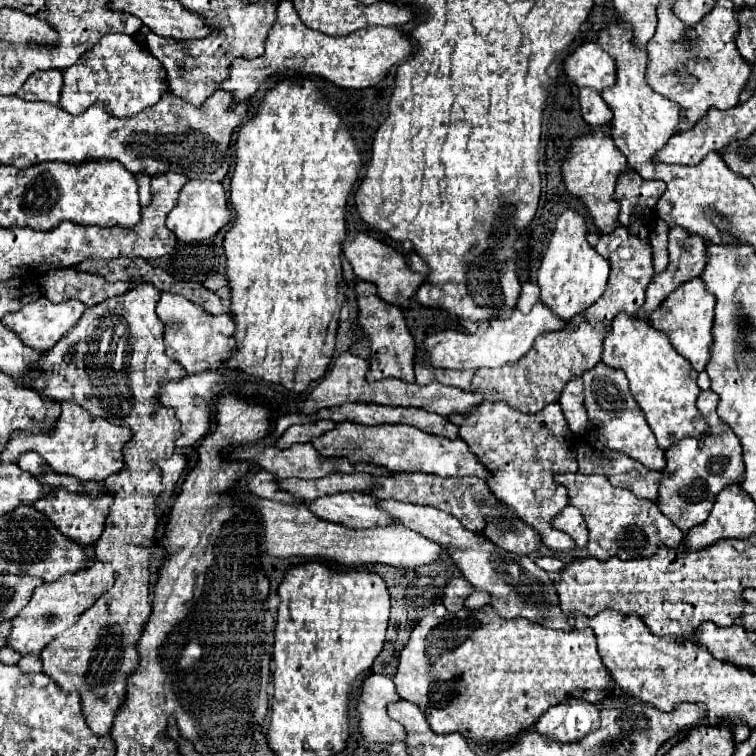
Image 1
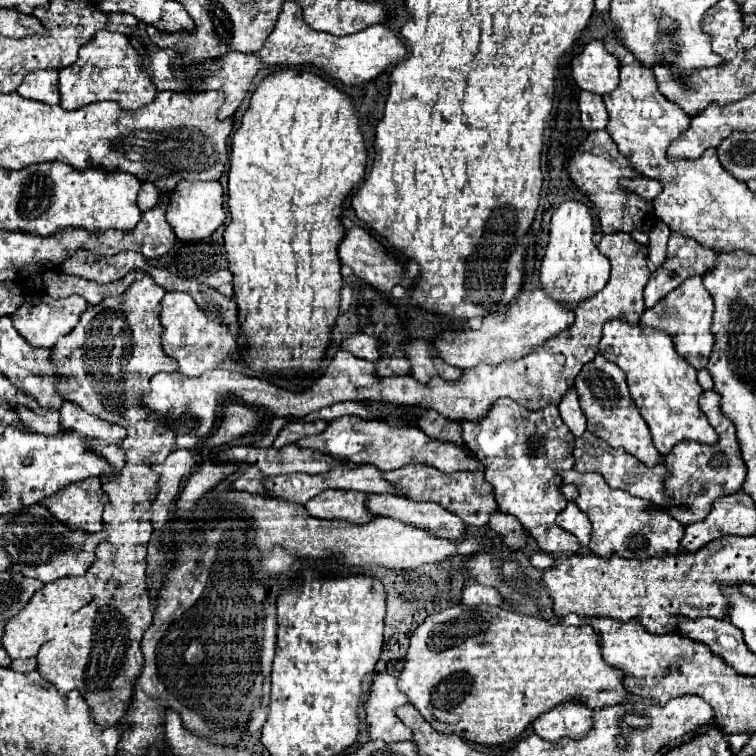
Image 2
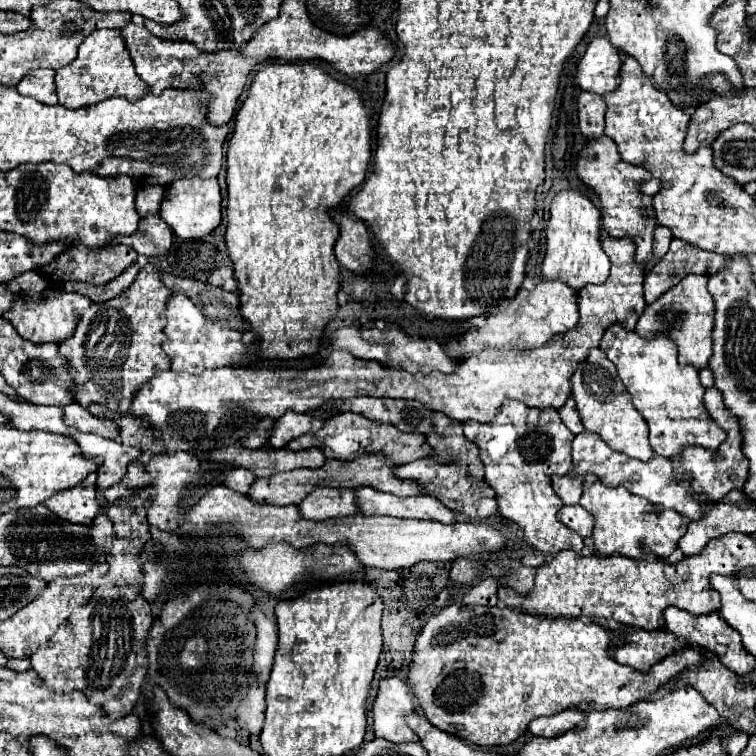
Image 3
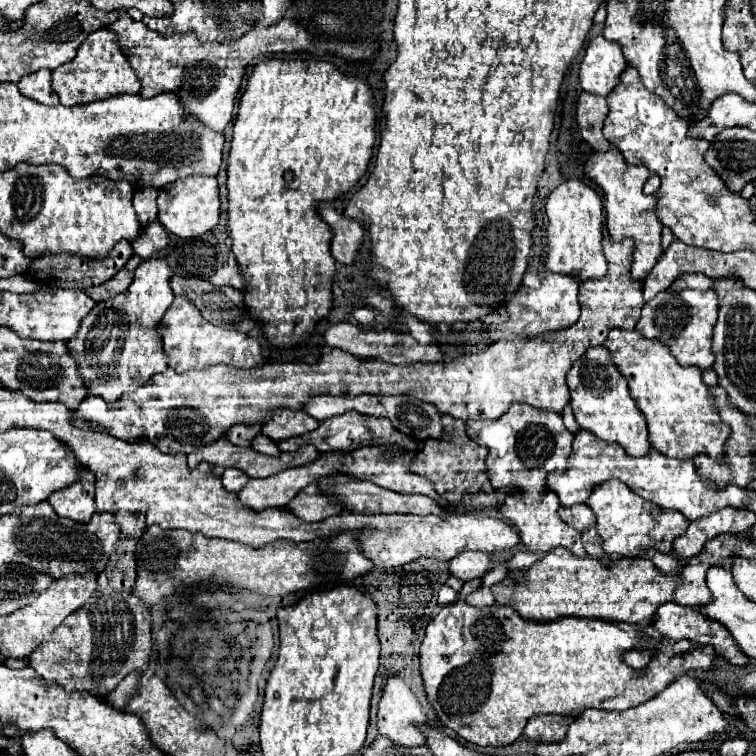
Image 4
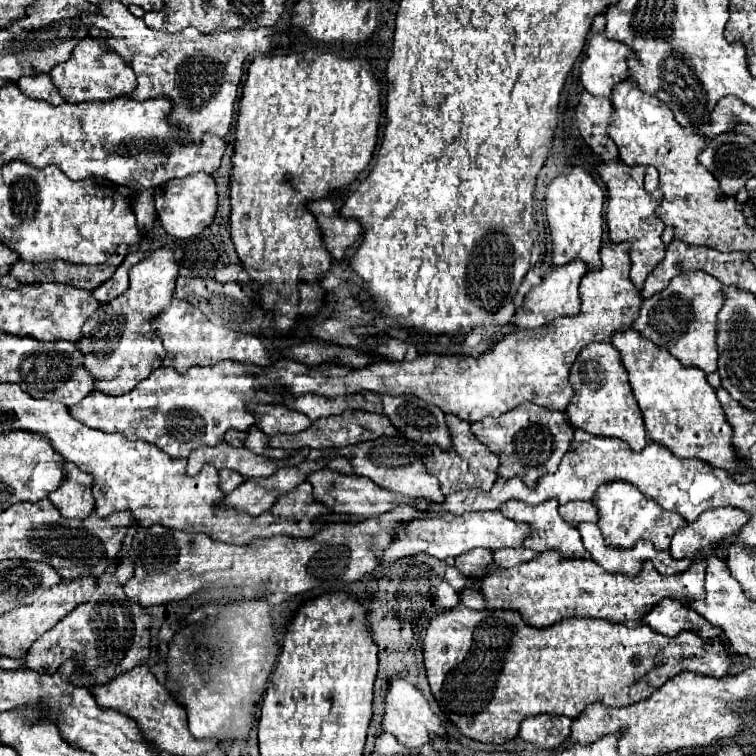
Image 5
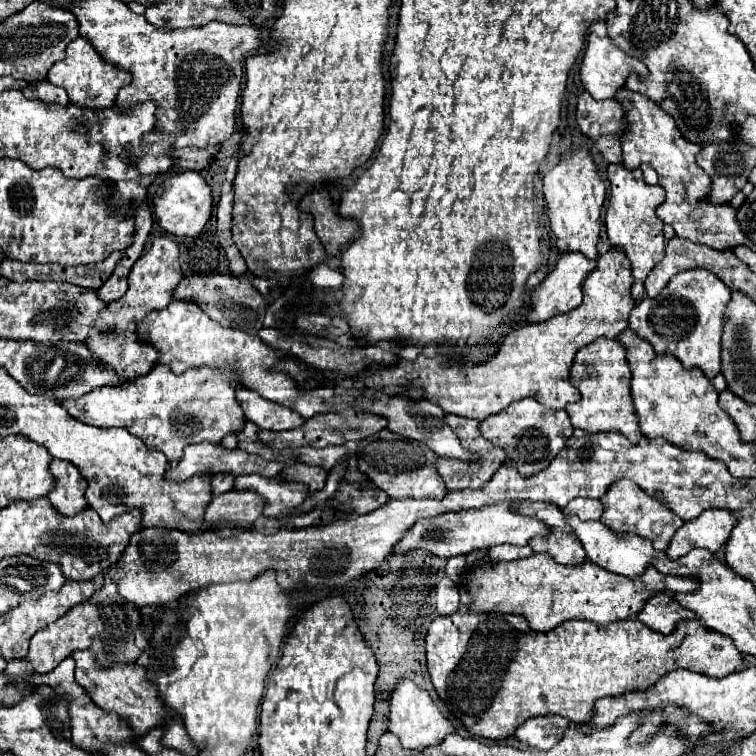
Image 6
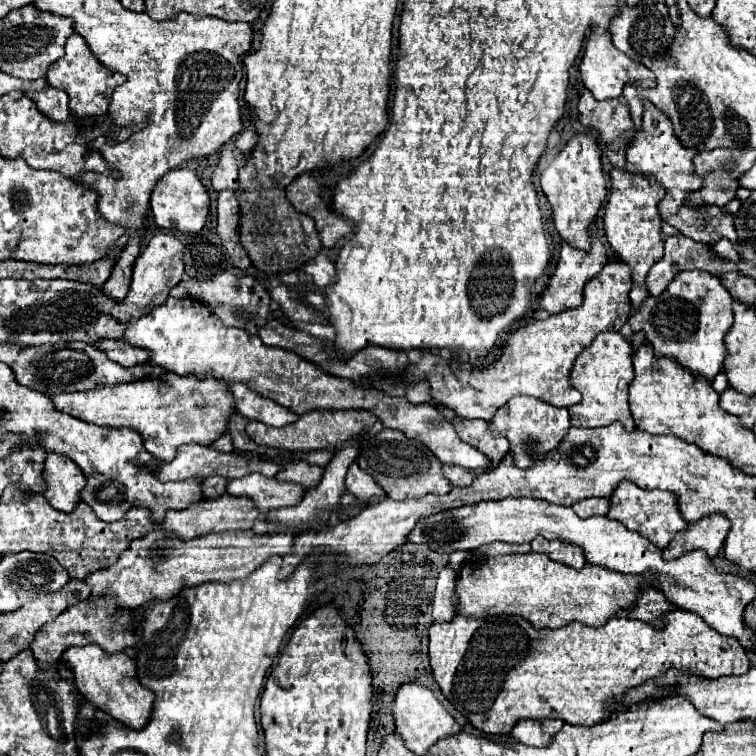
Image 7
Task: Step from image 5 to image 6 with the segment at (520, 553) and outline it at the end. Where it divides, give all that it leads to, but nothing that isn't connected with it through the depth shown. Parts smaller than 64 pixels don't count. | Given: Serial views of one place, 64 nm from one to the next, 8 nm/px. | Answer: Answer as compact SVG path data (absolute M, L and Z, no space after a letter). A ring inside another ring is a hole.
M494 546L488 550L492 560L518 560L518 558L526 558L532 556L532 548L530 546Z

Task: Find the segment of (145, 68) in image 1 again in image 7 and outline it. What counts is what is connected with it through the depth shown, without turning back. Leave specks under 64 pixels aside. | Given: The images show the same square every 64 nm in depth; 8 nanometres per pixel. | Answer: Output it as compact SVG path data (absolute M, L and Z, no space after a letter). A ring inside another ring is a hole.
M72 34L66 40L66 54L48 68L46 78L54 88L60 88L60 90L64 90L68 94L70 114L76 116L76 118L90 118L90 116L106 114L114 88L124 84L124 76L104 68L96 60L96 56L90 52L86 40L80 34Z

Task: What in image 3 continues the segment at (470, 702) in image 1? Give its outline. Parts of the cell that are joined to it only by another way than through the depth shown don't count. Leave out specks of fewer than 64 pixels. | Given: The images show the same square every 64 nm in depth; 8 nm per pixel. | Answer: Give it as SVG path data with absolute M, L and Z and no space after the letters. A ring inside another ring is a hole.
M452 604L442 608L422 628L414 646L408 684L412 684L422 710L436 728L476 746L506 746L524 734L528 722L538 716L554 716L568 708L582 712L628 708L668 686L682 670L700 666L706 660L698 648L690 646L668 654L648 672L638 672L610 658L610 650L624 640L624 632L578 618L544 618L502 606Z

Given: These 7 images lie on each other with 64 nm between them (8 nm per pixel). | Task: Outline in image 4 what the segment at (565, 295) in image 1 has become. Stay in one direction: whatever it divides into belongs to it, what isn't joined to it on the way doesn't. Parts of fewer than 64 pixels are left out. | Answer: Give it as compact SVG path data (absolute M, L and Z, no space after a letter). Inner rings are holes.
M568 178L558 184L546 202L548 216L548 258L546 268L558 274L576 274L580 280L602 278L606 260L602 254L602 196L582 178Z

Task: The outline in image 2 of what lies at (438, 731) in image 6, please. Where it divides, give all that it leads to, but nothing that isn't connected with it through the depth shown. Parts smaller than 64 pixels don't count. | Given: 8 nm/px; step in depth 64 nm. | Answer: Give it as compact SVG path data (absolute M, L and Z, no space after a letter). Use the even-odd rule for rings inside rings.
M376 674L370 698L366 702L366 724L370 738L380 738L384 742L412 740L412 732L396 716L396 710L406 704L410 704L410 700L398 688L396 678L390 674Z

